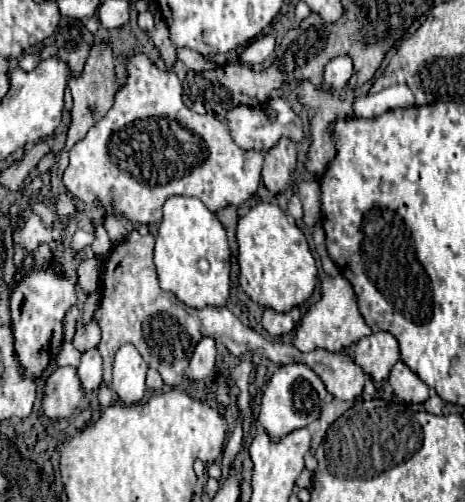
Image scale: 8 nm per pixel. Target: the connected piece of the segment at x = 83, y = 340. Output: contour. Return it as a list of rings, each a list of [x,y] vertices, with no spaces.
[[[93,319],[93,321],[89,321],[89,325],[85,325],[85,327],[77,325],[77,331],[75,331],[75,337],[73,337],[71,343],[73,343],[73,347],[75,347],[77,351],[85,353],[87,349],[97,347],[99,337],[101,337],[101,331],[99,331],[99,327],[97,327],[97,321]]]

